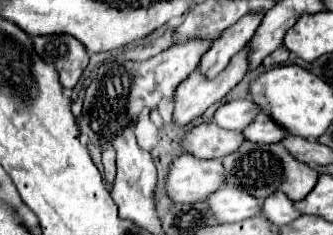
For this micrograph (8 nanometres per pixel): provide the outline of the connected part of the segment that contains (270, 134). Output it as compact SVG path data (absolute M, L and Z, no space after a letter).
M259 113L243 129L243 137L247 141L255 141L255 143L279 143L285 135L287 135L285 129L275 125L275 121L271 121L271 117L267 117L265 113Z

